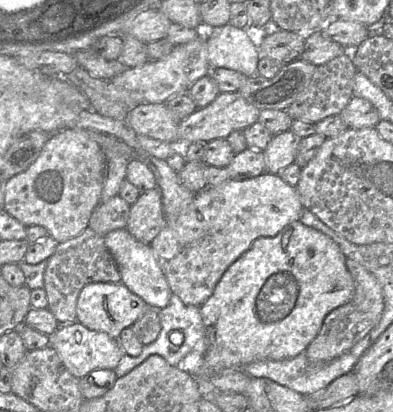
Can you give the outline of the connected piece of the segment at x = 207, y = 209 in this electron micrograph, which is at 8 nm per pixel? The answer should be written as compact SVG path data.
M265 172L259 176L228 179L215 187L197 192L192 203L174 222L167 222L149 244L169 284L172 294L185 304L200 306L212 294L229 266L235 262L258 238L272 237L288 224L298 221L304 207L296 187L286 183L278 174Z

